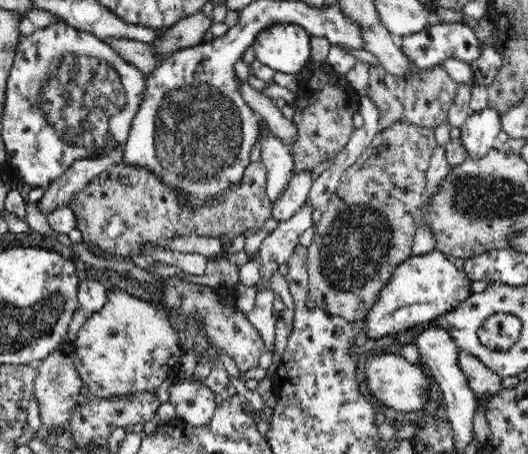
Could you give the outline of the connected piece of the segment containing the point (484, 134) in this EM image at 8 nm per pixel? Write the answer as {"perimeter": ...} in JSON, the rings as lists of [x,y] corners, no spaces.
{"perimeter":[[[487,106],[481,112],[469,115],[460,131],[459,140],[468,158],[485,158],[499,145],[497,138],[502,131],[502,122],[499,120],[499,113]]]}

